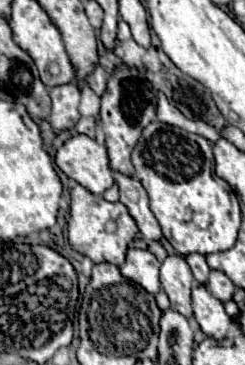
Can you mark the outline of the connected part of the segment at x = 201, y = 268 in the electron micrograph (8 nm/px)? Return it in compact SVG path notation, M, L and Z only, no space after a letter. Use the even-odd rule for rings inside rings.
M194 253L194 255L188 255L188 257L186 257L186 263L190 265L190 269L192 269L192 273L194 273L194 279L196 279L200 285L204 285L204 283L208 281L208 273L210 273L210 267L206 265L206 257Z

